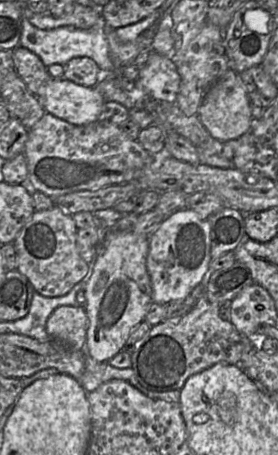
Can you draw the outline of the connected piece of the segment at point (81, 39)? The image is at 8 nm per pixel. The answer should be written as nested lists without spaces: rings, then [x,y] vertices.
[[[23,16],[20,46],[37,55],[46,67],[53,64],[61,64],[64,66],[75,57],[89,57],[96,62],[101,70],[114,70],[105,26],[95,26],[88,30],[69,26],[42,30],[32,25]]]

